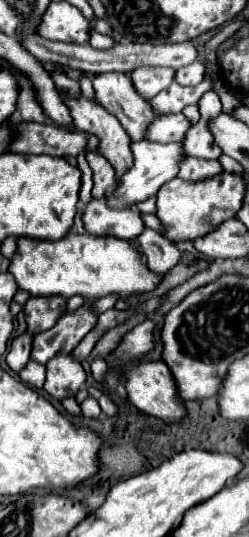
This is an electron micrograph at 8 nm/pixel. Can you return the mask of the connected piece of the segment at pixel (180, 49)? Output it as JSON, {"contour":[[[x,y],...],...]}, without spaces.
{"contour":[[[29,34],[27,38],[21,40],[21,46],[33,54],[39,62],[55,62],[55,64],[67,64],[75,70],[85,70],[89,74],[99,74],[99,72],[131,72],[135,68],[141,66],[169,66],[169,68],[181,68],[185,64],[191,64],[193,58],[197,58],[197,50],[191,42],[185,44],[133,44],[133,42],[119,42],[113,48],[107,50],[95,50],[89,44],[81,46],[81,44],[63,44],[63,42],[51,42],[51,40],[43,40],[39,34]]]}

